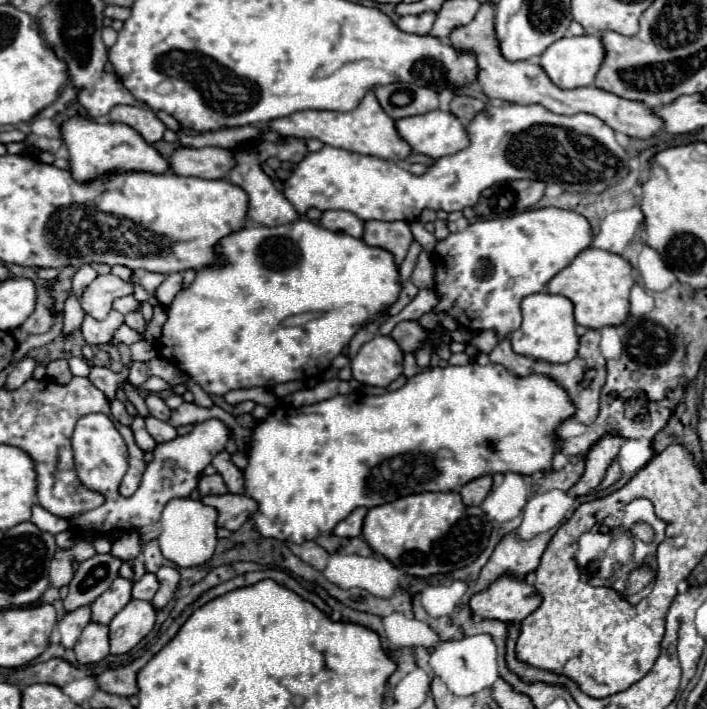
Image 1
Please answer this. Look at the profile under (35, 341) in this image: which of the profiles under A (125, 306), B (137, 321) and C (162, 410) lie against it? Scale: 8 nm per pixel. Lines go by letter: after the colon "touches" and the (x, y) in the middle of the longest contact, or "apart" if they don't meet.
A: apart
B: apart
C: apart

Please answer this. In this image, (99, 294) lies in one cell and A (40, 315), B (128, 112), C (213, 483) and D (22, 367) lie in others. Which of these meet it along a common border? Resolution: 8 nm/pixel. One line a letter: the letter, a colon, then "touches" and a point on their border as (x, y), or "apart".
A: apart
B: apart
C: apart
D: apart

